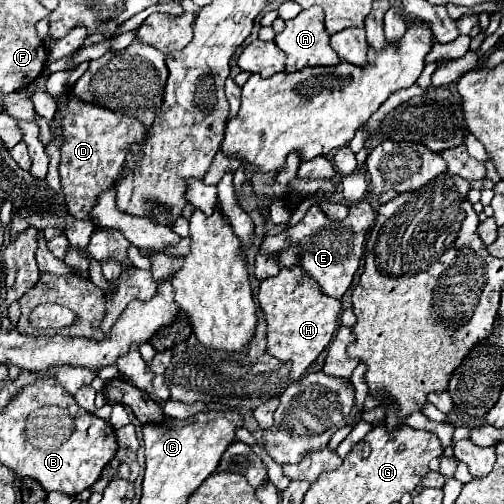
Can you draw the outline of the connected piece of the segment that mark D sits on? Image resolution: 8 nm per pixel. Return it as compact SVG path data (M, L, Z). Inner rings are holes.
M68 99L66 109L60 113L62 119L62 159L60 159L60 185L66 195L70 213L82 221L94 221L90 217L90 207L98 201L98 193L116 187L124 177L126 155L134 143L142 145L146 139L146 129L134 117L118 115L110 109L82 103L78 99Z

